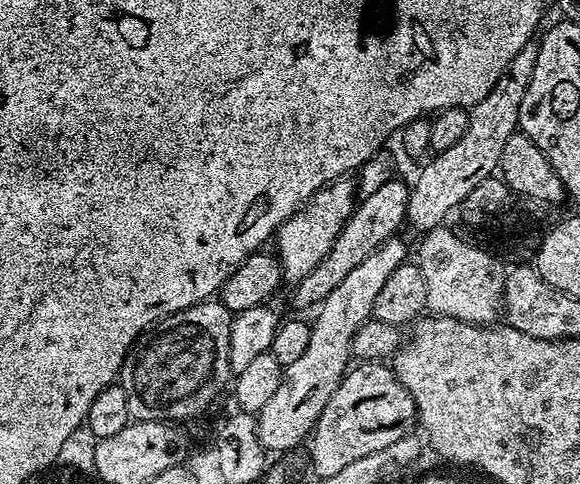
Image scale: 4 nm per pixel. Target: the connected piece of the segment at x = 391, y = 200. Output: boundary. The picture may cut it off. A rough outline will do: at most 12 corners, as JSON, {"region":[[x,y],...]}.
{"region":[[393,179],[357,202],[332,251],[294,286],[317,306],[403,228],[410,185]]}

